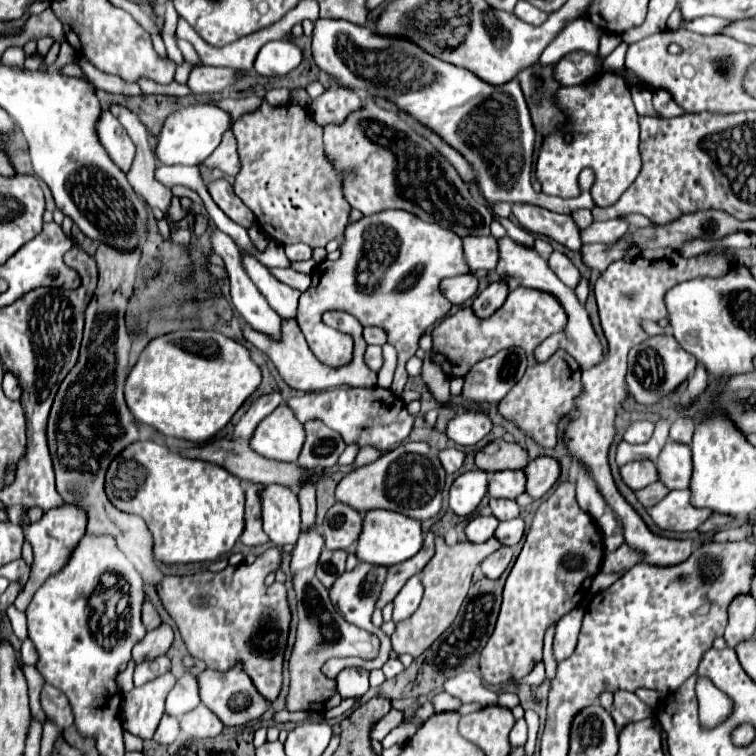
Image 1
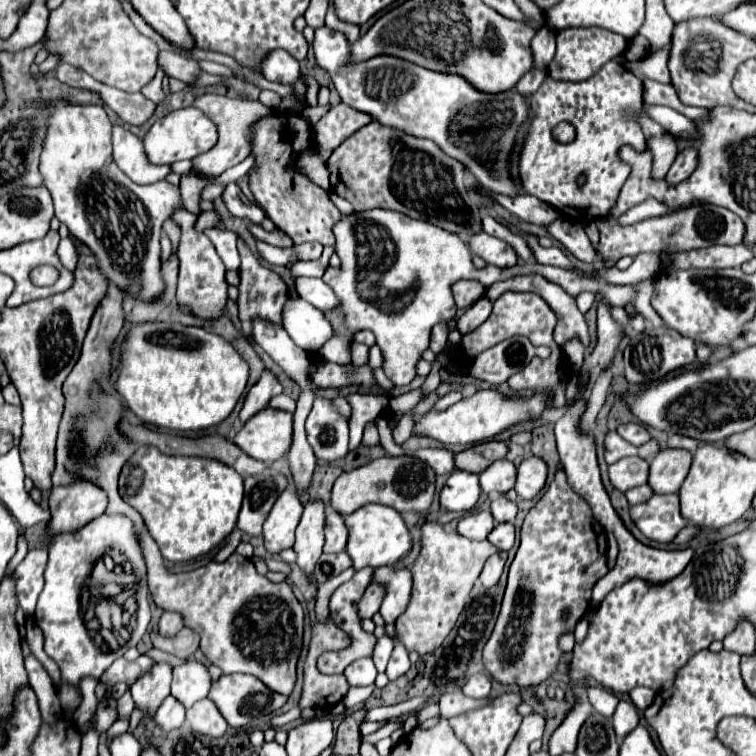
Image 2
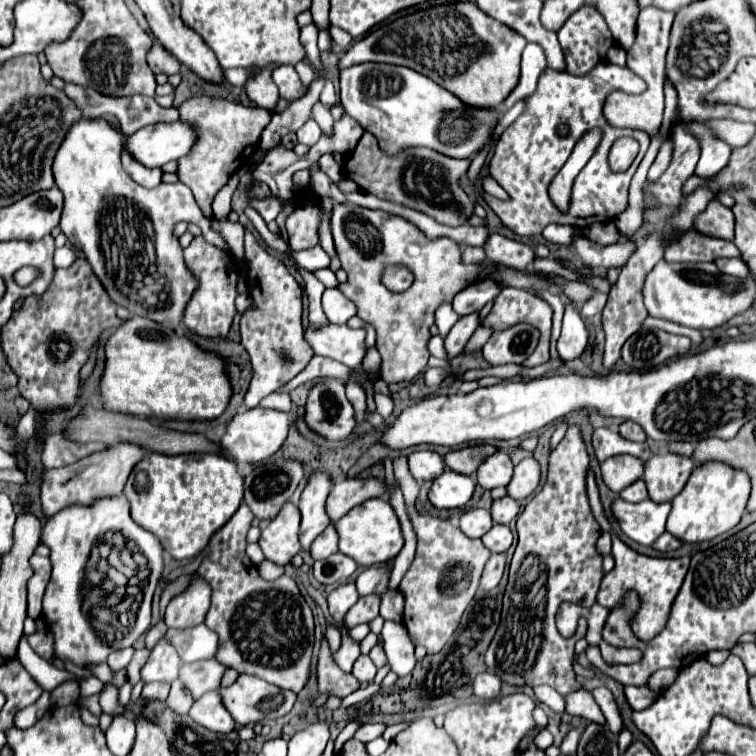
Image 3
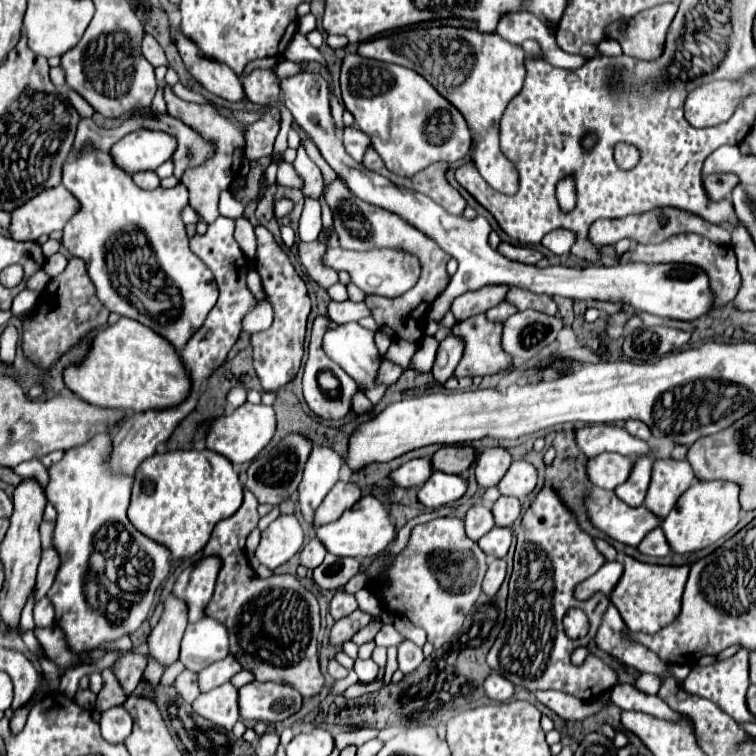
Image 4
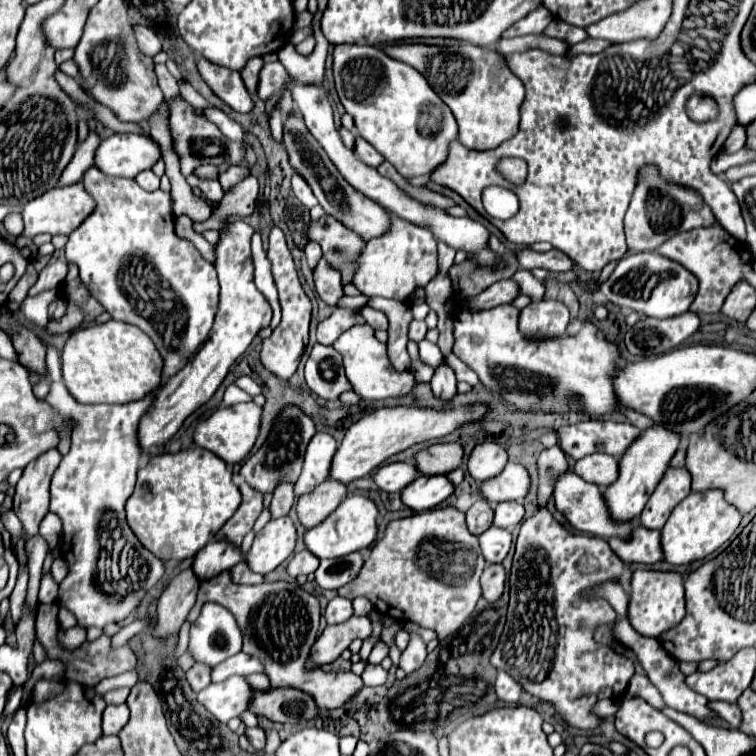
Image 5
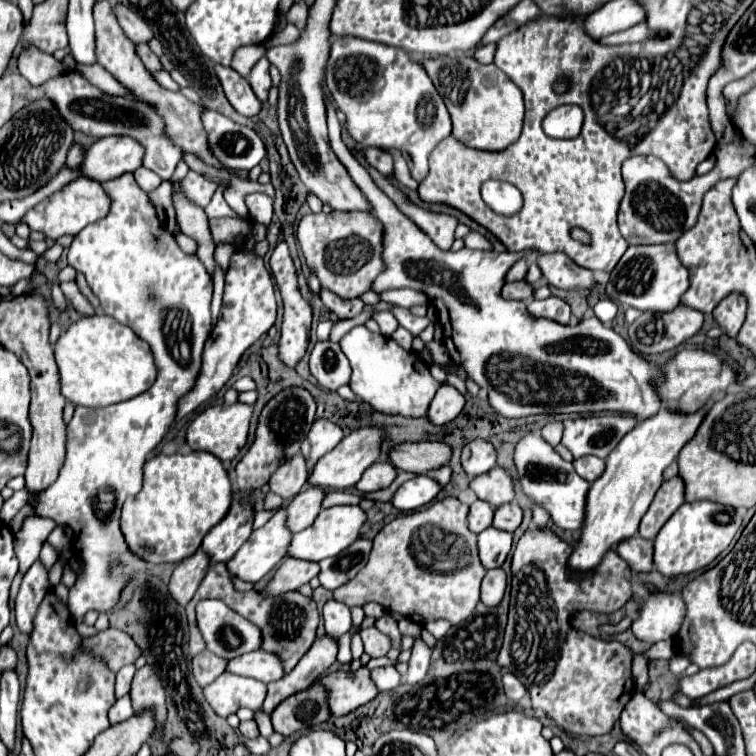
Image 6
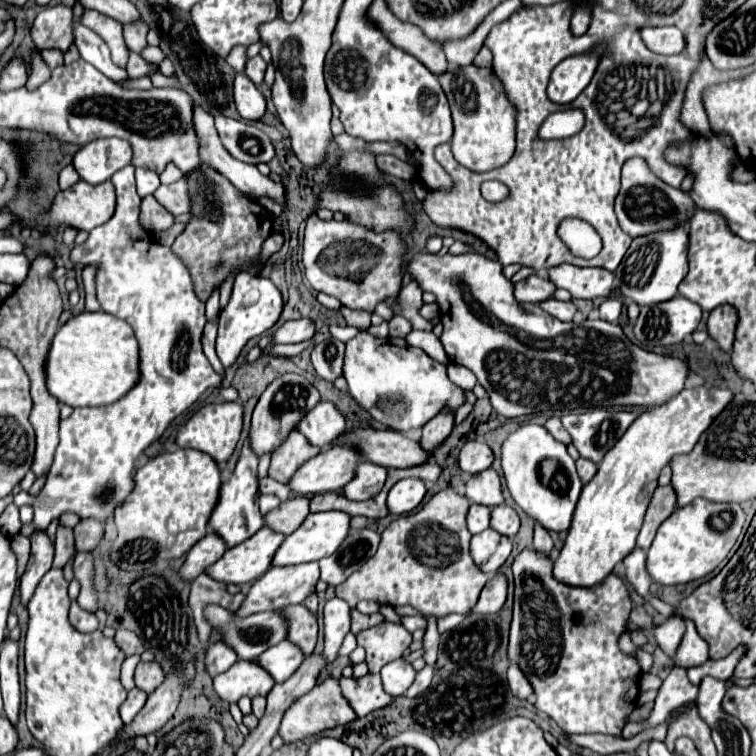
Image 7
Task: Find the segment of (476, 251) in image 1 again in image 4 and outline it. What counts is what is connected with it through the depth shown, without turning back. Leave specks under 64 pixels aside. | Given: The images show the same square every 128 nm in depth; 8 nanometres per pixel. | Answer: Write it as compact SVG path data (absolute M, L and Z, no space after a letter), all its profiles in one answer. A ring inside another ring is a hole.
M500 242L498 246L498 252L510 260L516 260L516 262L524 262L524 264L536 264L544 254L534 250L534 248L526 248L526 246L512 246L508 242Z

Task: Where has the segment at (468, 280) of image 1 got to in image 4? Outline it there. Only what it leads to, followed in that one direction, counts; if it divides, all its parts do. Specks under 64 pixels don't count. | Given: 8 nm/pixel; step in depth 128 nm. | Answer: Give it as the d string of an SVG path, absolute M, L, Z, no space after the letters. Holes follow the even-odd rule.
M484 286L474 292L466 292L458 296L452 304L452 314L456 320L466 320L476 314L484 314L486 310L498 306L508 292L508 286Z

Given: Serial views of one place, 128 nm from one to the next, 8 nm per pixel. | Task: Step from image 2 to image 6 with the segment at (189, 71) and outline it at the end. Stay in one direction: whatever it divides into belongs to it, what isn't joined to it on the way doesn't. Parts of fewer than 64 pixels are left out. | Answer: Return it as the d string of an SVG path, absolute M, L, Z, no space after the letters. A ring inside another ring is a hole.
M118 4L114 8L116 8L116 16L118 16L118 22L120 22L122 30L126 32L126 36L134 44L148 44L154 38L150 26L138 14L134 14L130 8L126 8L122 4Z

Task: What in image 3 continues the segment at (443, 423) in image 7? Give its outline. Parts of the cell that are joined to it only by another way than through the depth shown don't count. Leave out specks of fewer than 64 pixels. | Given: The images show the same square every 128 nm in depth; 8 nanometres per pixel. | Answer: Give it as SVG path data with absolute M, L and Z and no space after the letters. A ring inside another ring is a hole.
M472 312L472 314L468 314L468 316L462 316L462 318L454 324L454 328L450 330L450 334L448 334L446 340L444 340L444 346L446 346L446 350L448 350L448 360L462 352L464 344L468 342L468 338L470 338L470 336L474 334L474 330L480 326L480 318L478 318L478 316L480 316L478 312Z

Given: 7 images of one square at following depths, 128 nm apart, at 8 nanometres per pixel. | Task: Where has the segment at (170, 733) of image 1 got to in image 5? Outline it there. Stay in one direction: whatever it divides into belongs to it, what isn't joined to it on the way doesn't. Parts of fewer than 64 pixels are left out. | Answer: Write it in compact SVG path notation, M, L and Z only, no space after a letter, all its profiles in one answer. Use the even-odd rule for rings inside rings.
M194 664L186 672L186 680L190 682L192 690L198 694L200 690L204 690L210 684L210 668L206 664Z

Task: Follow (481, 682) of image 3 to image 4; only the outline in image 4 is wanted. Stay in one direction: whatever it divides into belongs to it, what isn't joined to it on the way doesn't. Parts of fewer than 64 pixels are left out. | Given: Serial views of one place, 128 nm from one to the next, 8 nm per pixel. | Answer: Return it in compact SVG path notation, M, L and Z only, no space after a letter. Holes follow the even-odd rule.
M492 672L486 680L484 680L484 692L490 700L496 700L496 702L506 702L512 698L514 694L514 686L504 680L504 676Z

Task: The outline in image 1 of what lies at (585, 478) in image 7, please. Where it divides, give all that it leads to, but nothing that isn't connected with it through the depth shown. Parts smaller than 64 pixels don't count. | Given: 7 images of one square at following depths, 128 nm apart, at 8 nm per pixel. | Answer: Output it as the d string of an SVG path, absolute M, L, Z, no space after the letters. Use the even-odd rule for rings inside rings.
M636 460L632 464L626 464L620 468L620 474L632 490L642 490L648 484L654 484L658 480L656 464L650 460Z

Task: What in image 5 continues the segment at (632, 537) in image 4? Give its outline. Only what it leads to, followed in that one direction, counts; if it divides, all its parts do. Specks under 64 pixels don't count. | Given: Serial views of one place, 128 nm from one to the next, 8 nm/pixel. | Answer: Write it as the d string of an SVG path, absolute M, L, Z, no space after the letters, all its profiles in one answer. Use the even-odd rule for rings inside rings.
M562 474L558 476L558 480L554 482L554 500L556 500L556 508L566 516L566 520L582 530L582 532L588 532L588 534L594 534L594 536L600 536L600 538L628 538L636 526L634 520L628 520L626 522L618 522L618 520L612 520L610 516L610 510L608 510L608 504L604 500L604 494L602 490L596 486L596 484L590 484L586 480L582 480L578 474Z

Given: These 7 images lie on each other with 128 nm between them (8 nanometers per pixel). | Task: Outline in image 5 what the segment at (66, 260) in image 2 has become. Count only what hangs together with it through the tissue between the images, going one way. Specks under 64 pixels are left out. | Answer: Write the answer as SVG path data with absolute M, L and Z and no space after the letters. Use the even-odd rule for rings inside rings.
M64 260L48 262L40 272L38 282L30 288L28 296L36 296L36 294L40 294L44 290L54 290L66 278L66 272L68 272L68 264Z

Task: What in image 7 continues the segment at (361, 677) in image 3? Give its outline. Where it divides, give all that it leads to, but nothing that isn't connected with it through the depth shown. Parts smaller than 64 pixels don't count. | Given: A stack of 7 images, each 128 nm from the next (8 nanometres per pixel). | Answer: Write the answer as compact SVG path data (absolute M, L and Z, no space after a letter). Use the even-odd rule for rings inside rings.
M398 658L398 660L390 662L390 664L386 664L380 670L380 676L382 676L384 690L390 696L400 696L400 694L404 694L410 688L410 684L414 682L416 672L414 672L414 668L408 662Z

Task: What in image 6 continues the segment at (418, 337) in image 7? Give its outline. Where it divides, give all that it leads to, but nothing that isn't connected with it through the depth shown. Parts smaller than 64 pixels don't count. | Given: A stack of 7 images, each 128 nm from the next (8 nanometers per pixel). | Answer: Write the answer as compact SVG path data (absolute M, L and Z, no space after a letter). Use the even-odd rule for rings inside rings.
M398 326L398 330L390 336L392 340L396 340L404 350L410 350L410 344L412 344L412 334L408 330L404 330L402 326ZM432 342L432 358L434 358L434 362L438 362L438 364L448 364L448 352L446 352L446 348L444 348L444 344L442 342Z

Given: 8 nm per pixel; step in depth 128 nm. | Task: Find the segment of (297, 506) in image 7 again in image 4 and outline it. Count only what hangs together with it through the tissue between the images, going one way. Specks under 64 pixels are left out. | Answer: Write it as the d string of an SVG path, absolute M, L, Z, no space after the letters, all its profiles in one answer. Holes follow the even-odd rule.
M336 482L326 494L326 500L316 510L316 524L328 524L338 520L346 510L350 510L362 498L360 488L354 482Z

